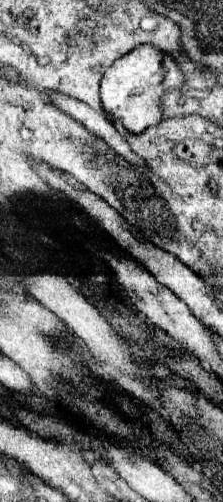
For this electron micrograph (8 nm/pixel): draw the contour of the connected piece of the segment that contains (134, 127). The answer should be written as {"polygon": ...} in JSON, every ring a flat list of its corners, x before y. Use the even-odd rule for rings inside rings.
{"polygon":[[141,45,133,49,129,55,117,59,101,79,101,105,105,113,111,113,115,121,119,121,129,133,143,133,147,127,157,125,161,121,159,97,163,91,181,87,183,73,175,65,175,61,163,51]]}

